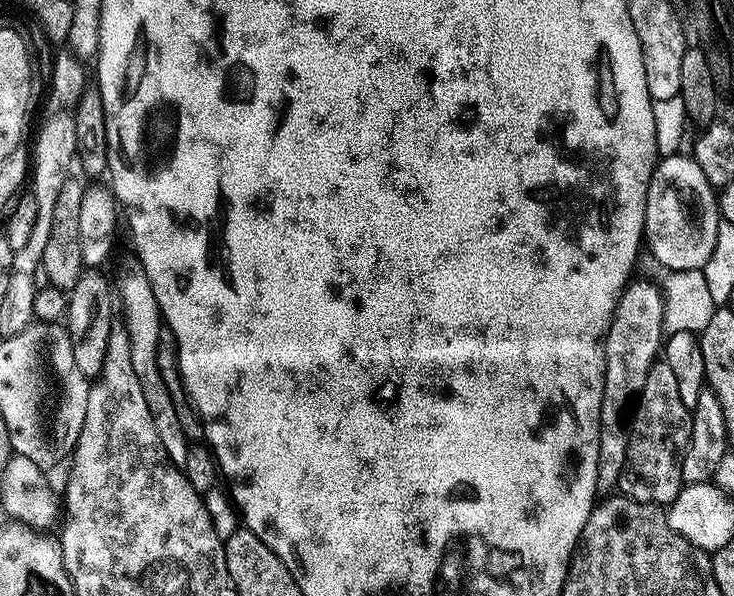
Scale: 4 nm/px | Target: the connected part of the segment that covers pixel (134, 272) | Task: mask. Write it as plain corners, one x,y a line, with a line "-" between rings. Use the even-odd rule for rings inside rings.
129,258
124,264
124,304
128,307
126,327
128,335
132,337
130,358
134,361
134,374
138,374
142,394
146,394
146,406
150,410
150,418
154,418
154,430
158,430
158,438
173,464
183,466
190,442
186,434
182,434
178,414
174,414
174,398
170,398
170,390
166,390
166,382
162,382
162,374
158,370
158,346
162,331
160,307
154,298
154,290
146,278
144,268
135,258

